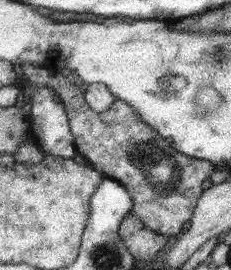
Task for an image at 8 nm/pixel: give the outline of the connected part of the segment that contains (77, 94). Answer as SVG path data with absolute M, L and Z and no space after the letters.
M23 63L18 67L18 71L21 77L36 87L51 87L62 98L66 113L69 115L70 131L74 135L78 153L103 176L115 179L126 187L130 197L134 199L133 212L145 223L145 226L167 237L179 236L183 224L187 220L191 220L191 216L194 216L199 194L203 192L201 184L205 180L210 180L211 172L215 170L215 164L207 160L191 158L181 154L179 150L175 150L173 143L159 135L159 132L149 123L143 122L142 115L135 111L130 103L116 99L105 112L98 112L86 102L84 88L69 82L59 70L47 69L35 63Z

